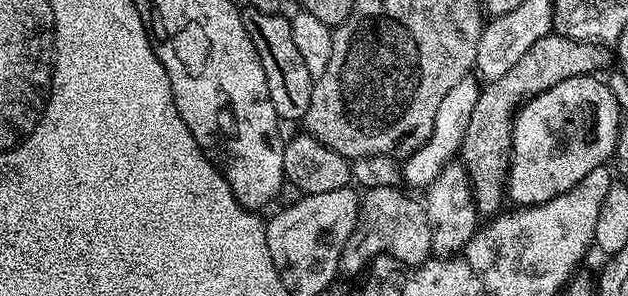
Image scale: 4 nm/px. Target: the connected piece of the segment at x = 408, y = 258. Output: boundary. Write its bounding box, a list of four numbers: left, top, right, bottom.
[340,186,433,276]

